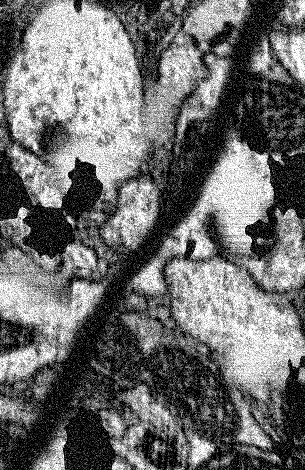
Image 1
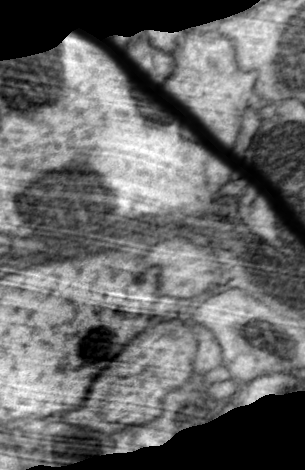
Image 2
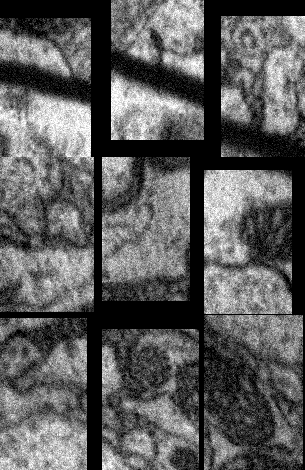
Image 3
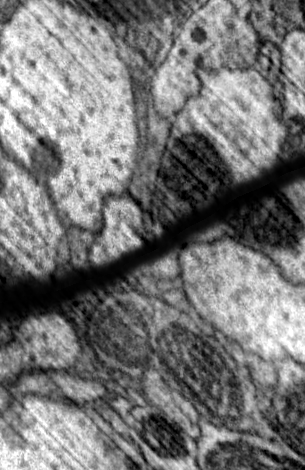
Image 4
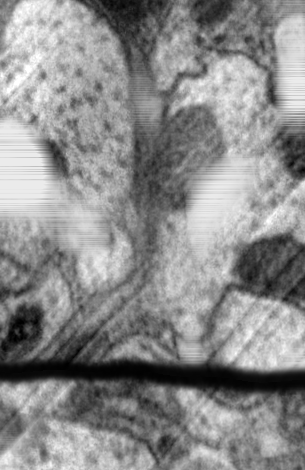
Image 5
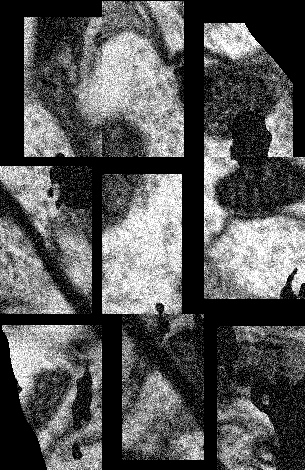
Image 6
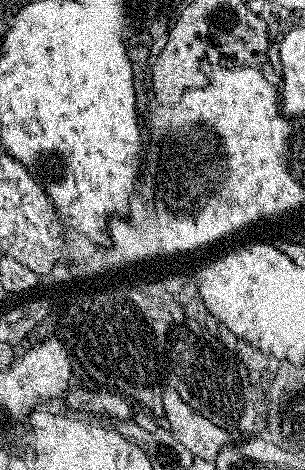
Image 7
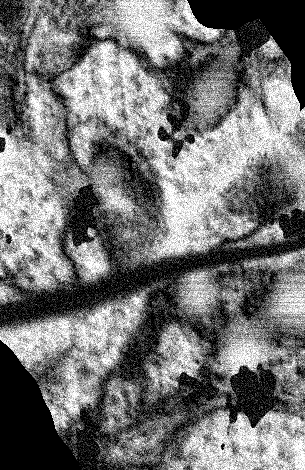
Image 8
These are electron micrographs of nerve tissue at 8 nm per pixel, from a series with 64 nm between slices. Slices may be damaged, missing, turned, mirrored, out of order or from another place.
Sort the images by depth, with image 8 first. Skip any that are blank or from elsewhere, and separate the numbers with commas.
8, 3, 1, 4, 6, 7, 5, 2

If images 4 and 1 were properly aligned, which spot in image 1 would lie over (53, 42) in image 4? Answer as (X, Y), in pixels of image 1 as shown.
(75, 40)

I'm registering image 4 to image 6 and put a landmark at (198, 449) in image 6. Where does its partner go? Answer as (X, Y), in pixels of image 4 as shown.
(48, 425)

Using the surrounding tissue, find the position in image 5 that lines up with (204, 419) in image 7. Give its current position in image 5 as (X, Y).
(208, 398)

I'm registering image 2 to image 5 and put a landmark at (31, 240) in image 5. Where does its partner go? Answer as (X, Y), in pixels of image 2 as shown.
(173, 345)

